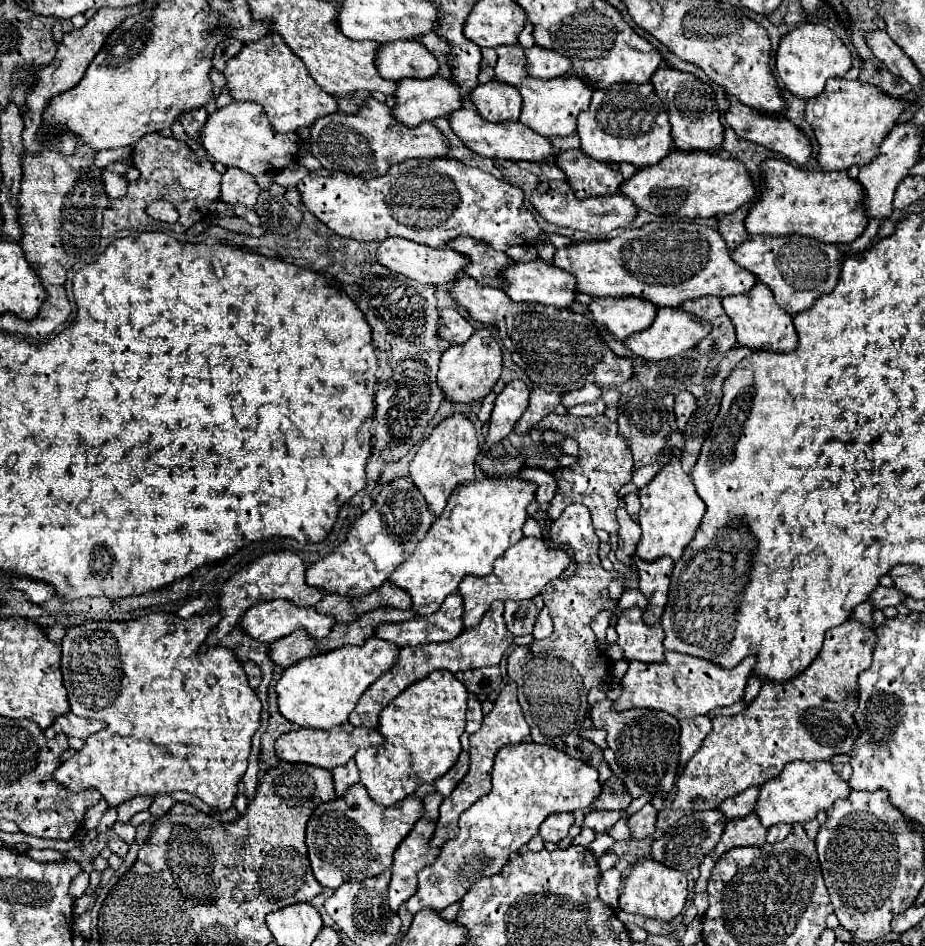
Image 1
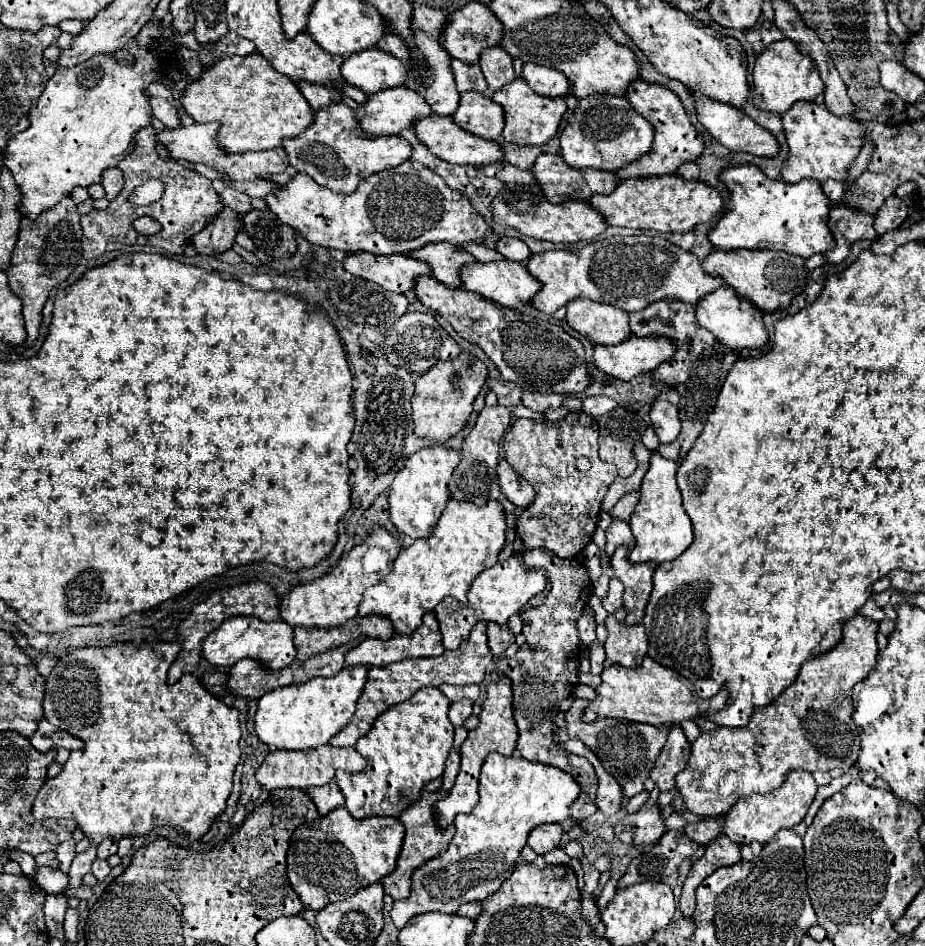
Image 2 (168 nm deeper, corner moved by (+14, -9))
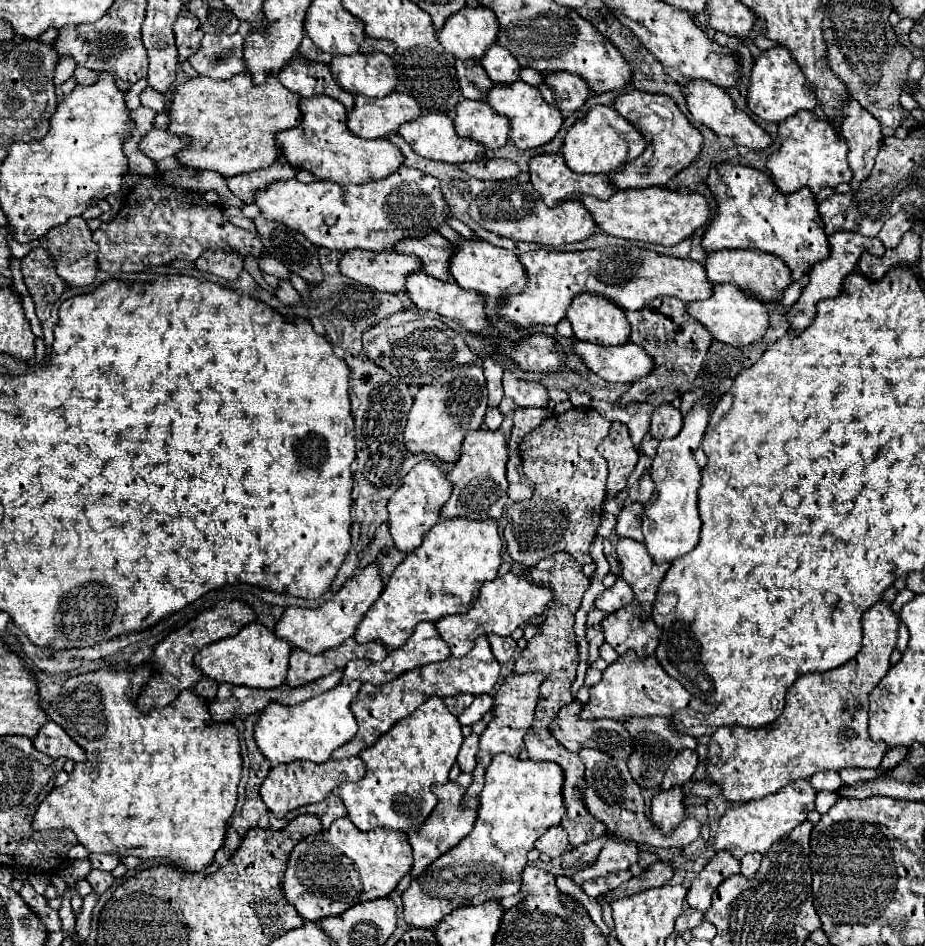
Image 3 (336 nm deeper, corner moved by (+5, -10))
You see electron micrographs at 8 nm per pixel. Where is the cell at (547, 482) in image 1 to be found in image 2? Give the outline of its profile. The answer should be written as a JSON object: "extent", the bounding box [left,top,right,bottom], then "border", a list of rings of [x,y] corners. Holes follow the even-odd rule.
{"extent":[498,460,534,508],"border":[[[500,460],[498,464],[498,478],[502,492],[514,506],[526,508],[534,500],[534,488],[522,476],[518,476],[506,460]]]}

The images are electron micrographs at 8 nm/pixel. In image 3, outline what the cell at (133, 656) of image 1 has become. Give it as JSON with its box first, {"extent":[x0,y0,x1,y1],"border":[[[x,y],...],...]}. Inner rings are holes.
{"extent":[33,665,243,871],"border":[[[103,665],[97,671],[71,675],[63,683],[47,715],[85,749],[87,761],[75,763],[69,781],[63,787],[55,787],[45,797],[45,803],[39,805],[33,819],[33,829],[47,831],[69,827],[89,853],[121,853],[125,849],[143,847],[149,857],[167,857],[181,869],[201,871],[223,845],[227,823],[237,803],[237,785],[243,771],[239,731],[233,723],[213,725],[207,701],[193,689],[181,691],[167,707],[153,707],[149,713],[141,713],[137,699],[153,675],[151,665],[125,669]]]}

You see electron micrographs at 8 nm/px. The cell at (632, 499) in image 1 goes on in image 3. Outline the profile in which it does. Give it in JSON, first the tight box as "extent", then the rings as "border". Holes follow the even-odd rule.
{"extent":[625,473,653,505],"border":[[[645,473],[637,485],[633,485],[629,491],[627,491],[627,499],[625,499],[625,505],[633,505],[633,503],[641,503],[641,505],[647,505],[649,499],[653,495],[653,479],[649,473]]]}

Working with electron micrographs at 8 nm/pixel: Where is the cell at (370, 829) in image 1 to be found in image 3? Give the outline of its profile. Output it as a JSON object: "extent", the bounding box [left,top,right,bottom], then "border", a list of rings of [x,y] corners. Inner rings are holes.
{"extent":[283,817,413,921],"border":[[[341,817],[327,831],[307,835],[293,847],[283,889],[303,919],[319,921],[327,915],[339,915],[361,901],[387,897],[411,867],[413,853],[405,833],[391,829],[359,831],[349,817]]]}

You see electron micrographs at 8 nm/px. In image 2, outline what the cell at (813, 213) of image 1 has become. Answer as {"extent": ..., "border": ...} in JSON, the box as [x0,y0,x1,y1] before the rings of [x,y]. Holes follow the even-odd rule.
{"extent":[708,164,834,258],"border":[[[740,164],[720,172],[720,182],[730,192],[724,216],[708,232],[708,242],[714,248],[736,250],[736,248],[758,248],[758,250],[780,250],[800,258],[812,254],[824,254],[834,248],[834,238],[828,230],[830,200],[814,180],[802,180],[786,184],[782,180],[770,180],[758,166]]]}

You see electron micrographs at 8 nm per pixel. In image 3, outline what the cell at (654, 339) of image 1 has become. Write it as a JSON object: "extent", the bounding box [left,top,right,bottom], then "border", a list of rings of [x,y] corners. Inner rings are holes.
{"extent":[575,341,655,383],"border":[[[577,341],[575,353],[583,357],[587,367],[609,383],[633,383],[649,375],[655,367],[643,347],[627,341],[619,347],[603,347]]]}

